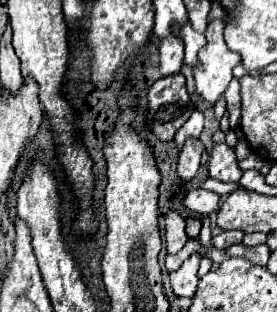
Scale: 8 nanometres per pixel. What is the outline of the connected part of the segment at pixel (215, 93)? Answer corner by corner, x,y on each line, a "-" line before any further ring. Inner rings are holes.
207,21
207,47
199,51
199,67
195,67
195,87
211,105
225,93
229,81
233,79
231,69
241,61
241,57
227,49
223,41
223,21

